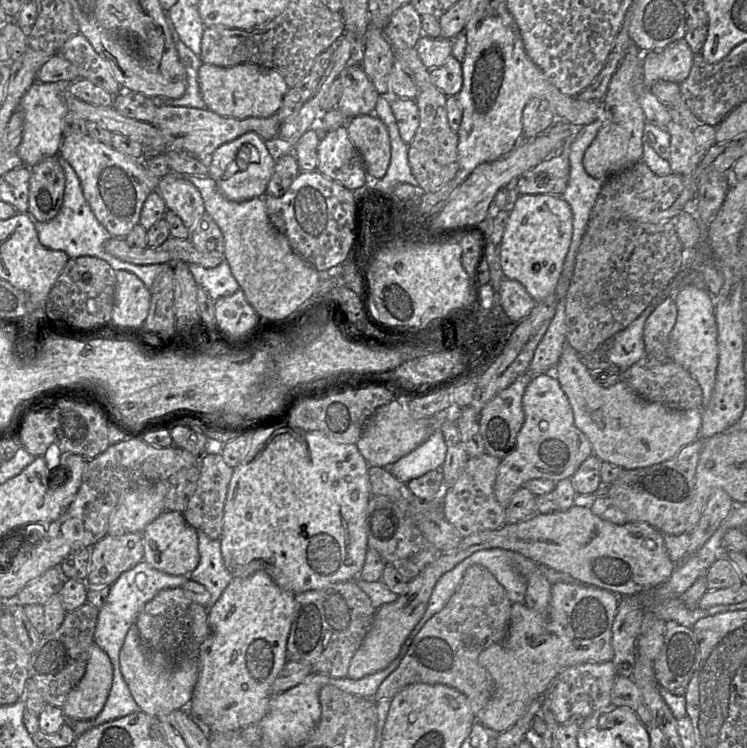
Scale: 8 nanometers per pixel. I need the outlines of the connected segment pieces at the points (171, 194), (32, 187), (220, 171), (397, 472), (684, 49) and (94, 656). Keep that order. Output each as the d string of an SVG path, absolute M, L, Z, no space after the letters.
M171 171L160 178L157 191L164 199L167 209L177 214L188 229L193 229L206 212L199 190L187 177Z
M46 157L30 167L28 212L39 222L54 218L63 203L65 175L58 157Z
M247 132L218 147L208 158L207 166L208 176L215 181L219 191L231 201L242 202L264 196L274 170L275 160L268 152L265 141L257 133Z
M436 430L414 450L384 468L398 480L407 483L431 470L440 469L445 461L446 452L443 434L441 430Z
M680 39L660 50L643 53L643 81L650 87L657 81L680 84L688 76L693 52L687 42Z
M93 643L86 671L68 694L62 707L65 717L74 721L95 718L106 703L112 681L111 660L96 643Z

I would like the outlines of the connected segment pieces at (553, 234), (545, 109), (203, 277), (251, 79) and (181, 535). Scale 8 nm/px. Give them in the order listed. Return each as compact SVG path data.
M519 195L501 240L500 263L505 278L520 282L538 303L556 288L573 235L570 205L559 195Z
M532 98L522 113L523 139L529 140L542 134L555 121L549 102L546 99Z
M226 259L211 269L196 264L188 264L188 266L197 286L205 288L214 301L230 296L240 289Z
M202 63L198 70L198 83L207 109L237 119L268 118L275 115L289 89L279 72L252 63L232 67Z
M164 511L142 531L144 558L152 568L172 576L189 576L200 561L197 530L185 520L182 512Z

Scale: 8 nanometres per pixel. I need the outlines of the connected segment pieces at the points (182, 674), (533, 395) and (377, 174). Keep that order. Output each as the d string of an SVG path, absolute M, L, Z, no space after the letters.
M135 623L130 627L120 651L120 670L140 710L150 716L185 710L199 676L196 656L173 666L163 654L150 650L143 644Z
M541 374L527 386L522 398L525 420L516 437L513 449L501 460L494 483L494 495L498 503L506 509L513 494L532 479L547 479L555 483L571 478L578 467L593 454L587 437L575 426L573 410L557 378Z
M364 114L349 119L346 130L359 152L370 180L381 179L390 161L390 139L387 127L374 114Z

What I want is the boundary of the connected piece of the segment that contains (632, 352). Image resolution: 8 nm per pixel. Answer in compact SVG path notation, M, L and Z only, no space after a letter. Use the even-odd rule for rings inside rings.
M649 305L628 327L612 338L607 360L619 367L622 373L638 362L645 354L644 326L655 307Z

